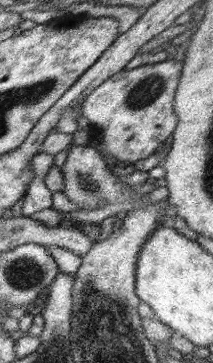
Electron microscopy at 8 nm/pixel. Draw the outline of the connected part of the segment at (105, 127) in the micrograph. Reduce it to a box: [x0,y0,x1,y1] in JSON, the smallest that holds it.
[80,59,184,163]

